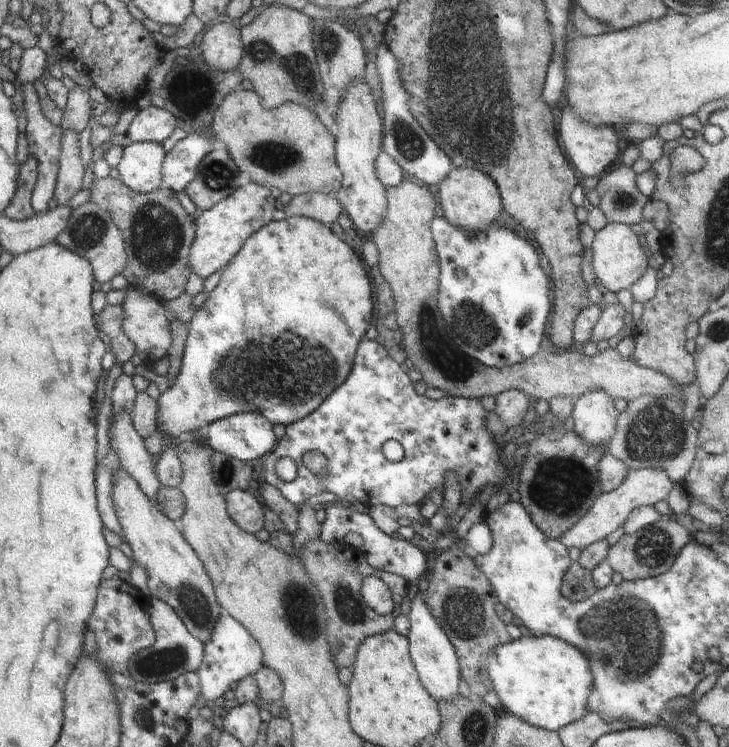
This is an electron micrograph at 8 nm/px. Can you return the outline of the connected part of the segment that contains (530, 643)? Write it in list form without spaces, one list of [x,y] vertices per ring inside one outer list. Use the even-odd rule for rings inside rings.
[[[527,633],[517,640],[510,641],[490,652],[488,660],[489,676],[493,680],[502,710],[519,716],[528,724],[556,731],[581,719],[590,712],[588,697],[594,688],[594,672],[589,658],[573,644],[554,635],[534,635]]]

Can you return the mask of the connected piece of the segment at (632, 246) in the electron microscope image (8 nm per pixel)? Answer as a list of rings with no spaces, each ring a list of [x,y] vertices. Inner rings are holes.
[[[608,223],[602,230],[595,232],[592,243],[592,266],[594,267],[599,286],[617,293],[629,288],[646,272],[648,258],[640,246],[638,236],[630,226],[624,223]]]

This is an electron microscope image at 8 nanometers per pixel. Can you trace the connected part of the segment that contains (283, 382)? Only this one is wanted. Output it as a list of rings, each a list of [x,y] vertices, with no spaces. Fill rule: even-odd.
[[[293,216],[280,221],[274,221],[260,231],[251,234],[240,247],[240,252],[232,258],[232,262],[222,270],[222,278],[219,284],[209,292],[207,300],[201,305],[187,323],[189,333],[186,337],[185,349],[183,352],[182,366],[180,372],[175,376],[171,387],[163,392],[157,400],[158,414],[157,422],[160,423],[161,434],[169,444],[176,444],[187,437],[189,433],[205,430],[210,423],[217,420],[237,415],[238,413],[258,413],[272,424],[284,424],[284,426],[297,423],[317,410],[330,395],[333,394],[348,376],[351,371],[356,348],[359,347],[362,336],[366,334],[366,328],[370,326],[372,320],[372,292],[370,292],[370,282],[368,276],[362,268],[362,262],[358,256],[352,252],[352,248],[338,240],[328,226],[324,226],[320,221]],[[284,332],[292,332],[294,336],[300,336],[302,340],[286,340]]]

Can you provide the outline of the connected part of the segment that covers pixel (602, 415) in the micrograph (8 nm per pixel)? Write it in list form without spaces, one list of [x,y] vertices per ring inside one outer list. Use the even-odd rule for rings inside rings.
[[[588,391],[575,401],[574,430],[589,445],[608,445],[617,427],[619,412],[603,391]]]

